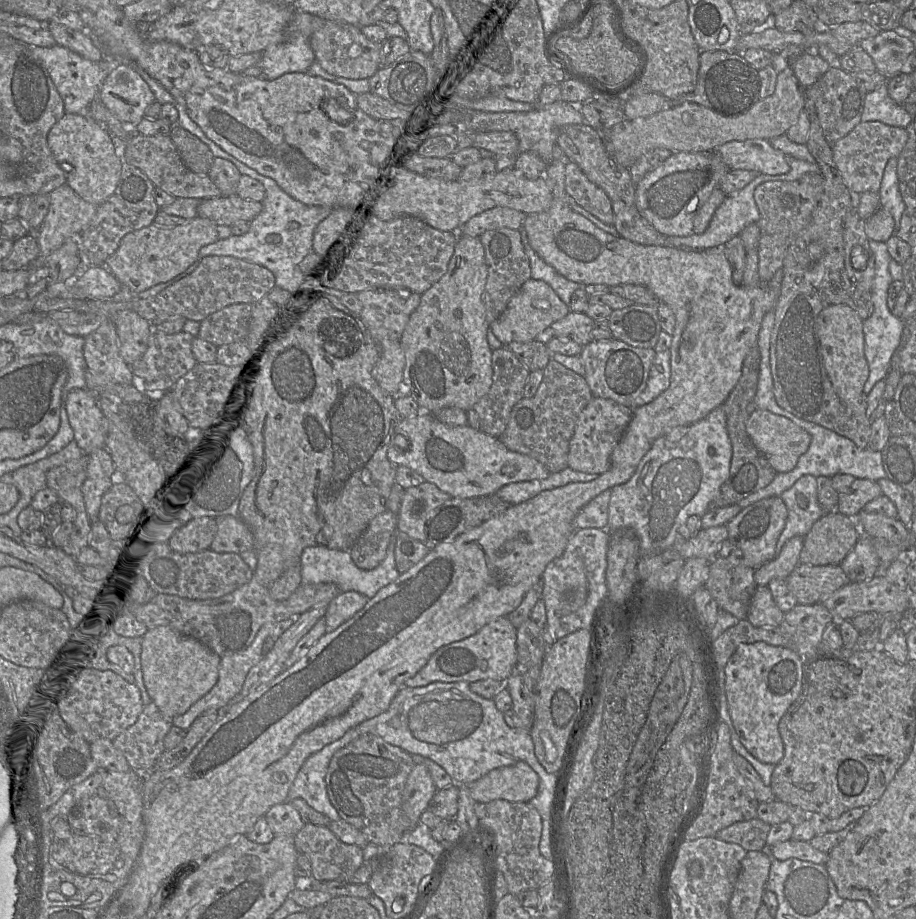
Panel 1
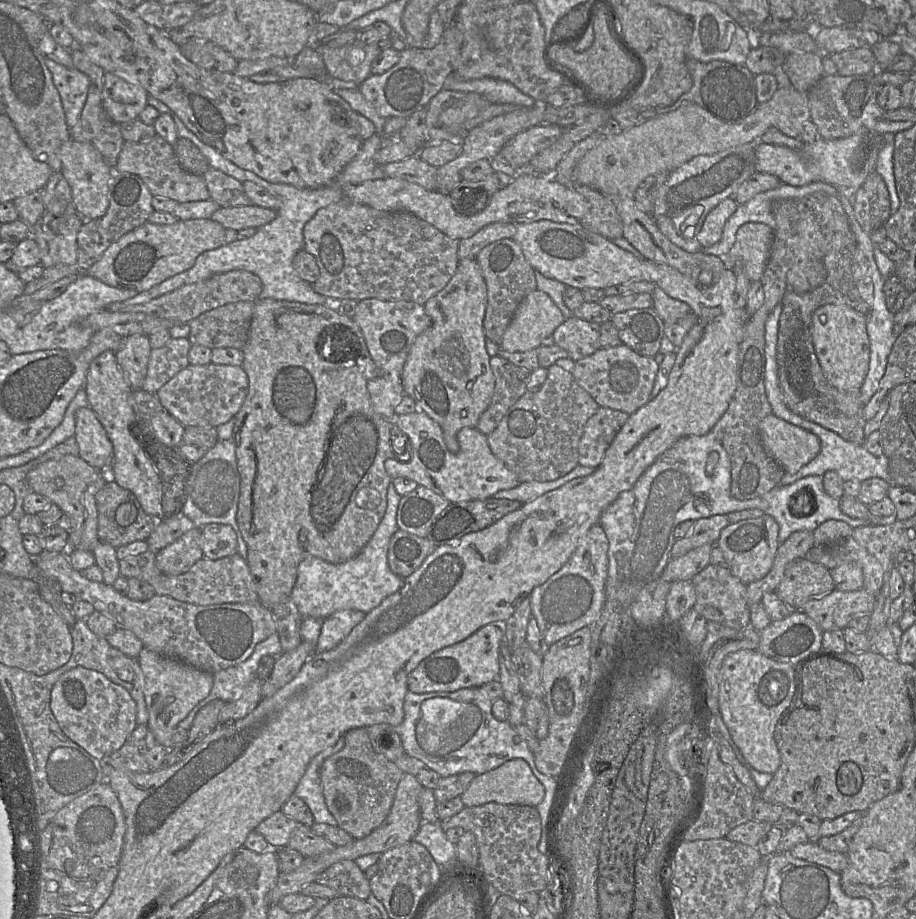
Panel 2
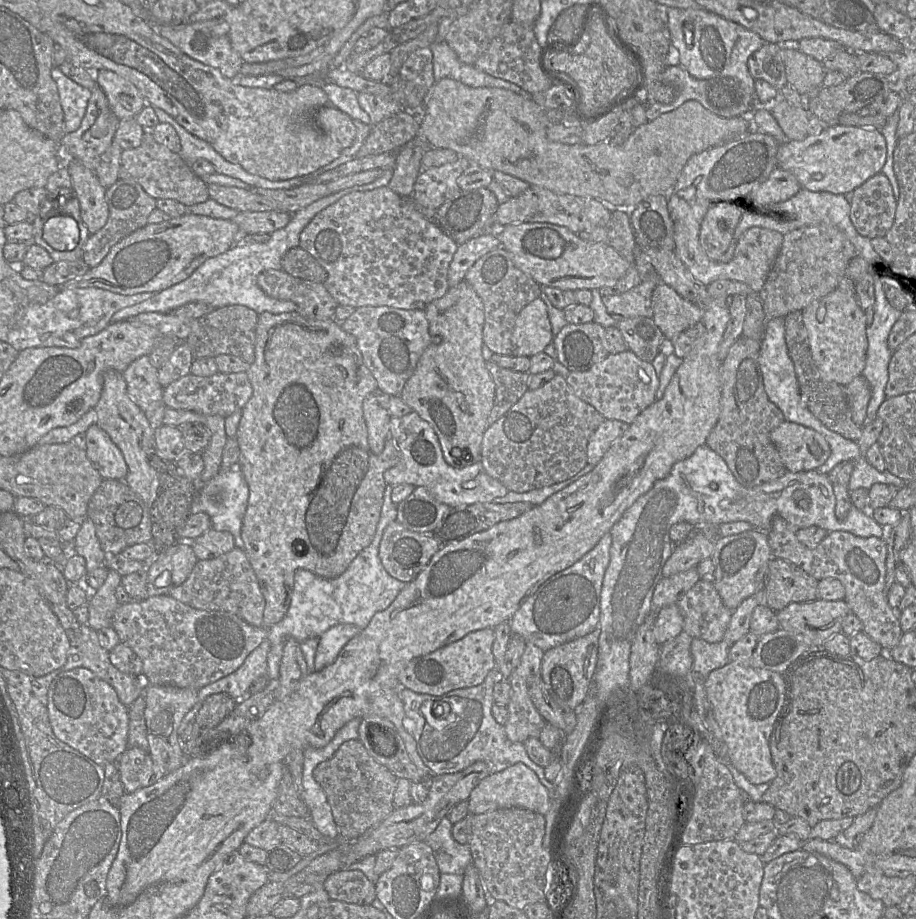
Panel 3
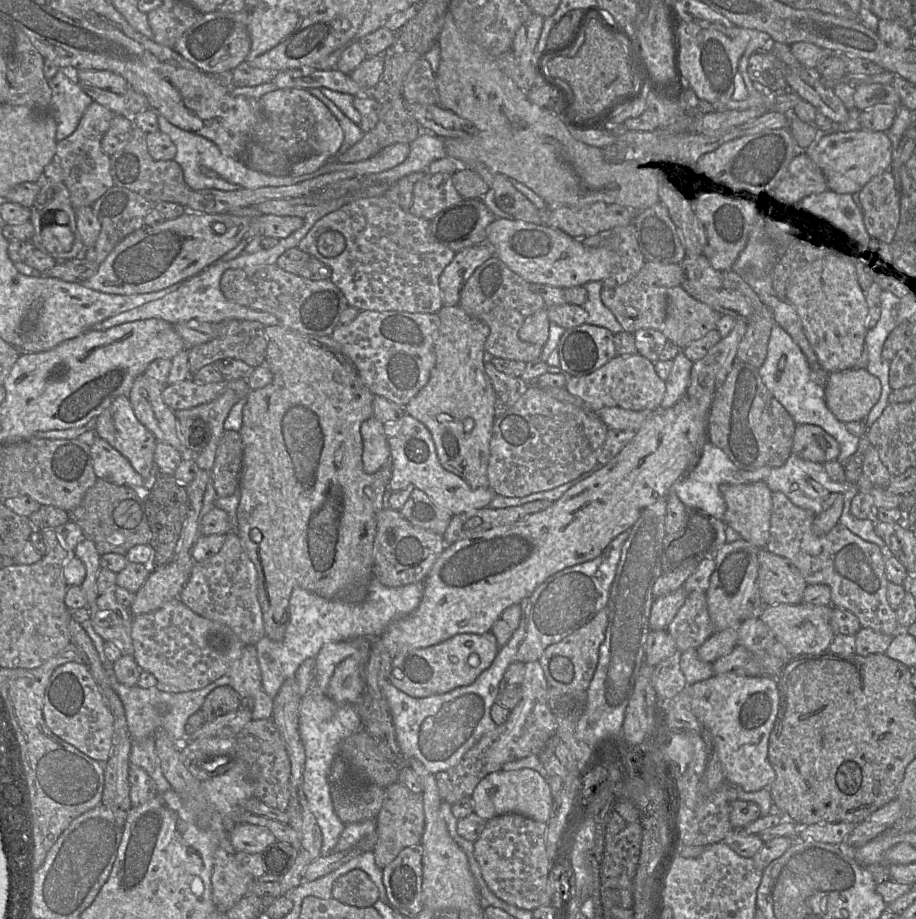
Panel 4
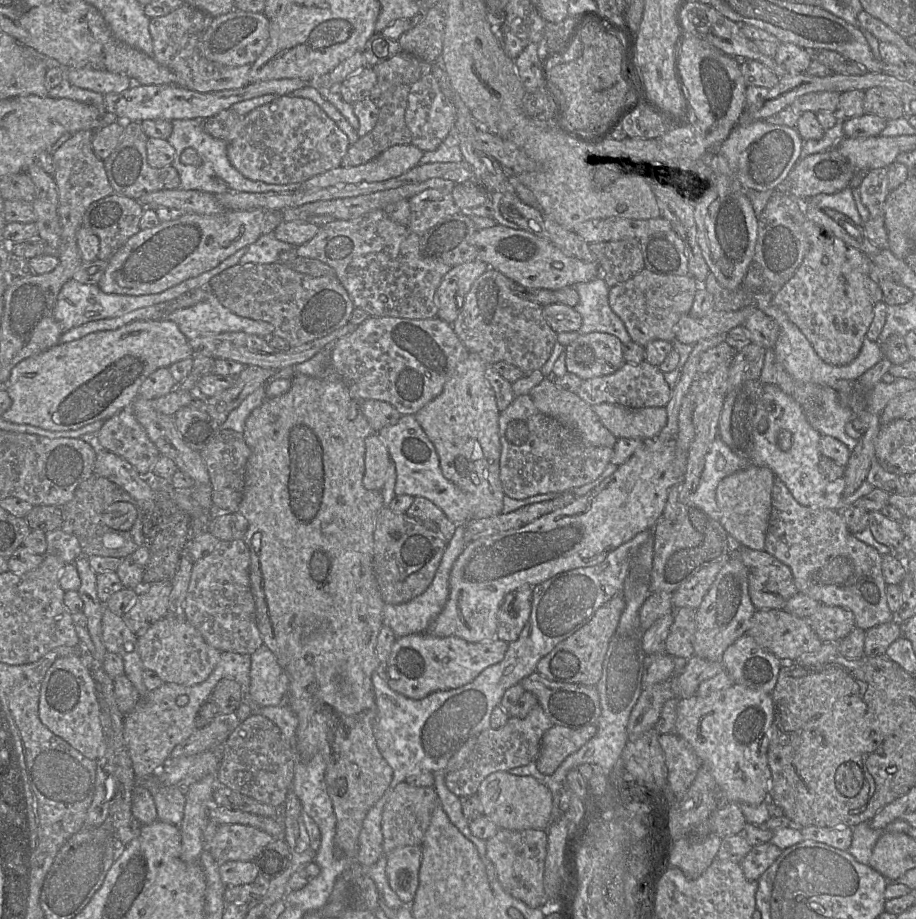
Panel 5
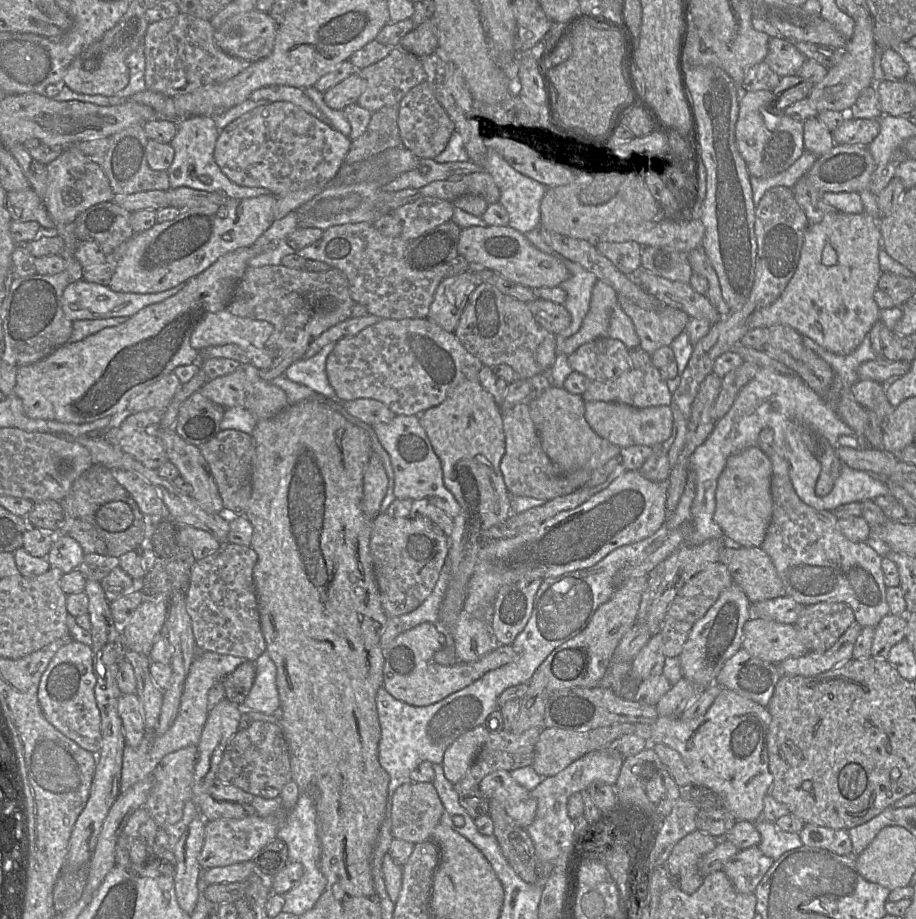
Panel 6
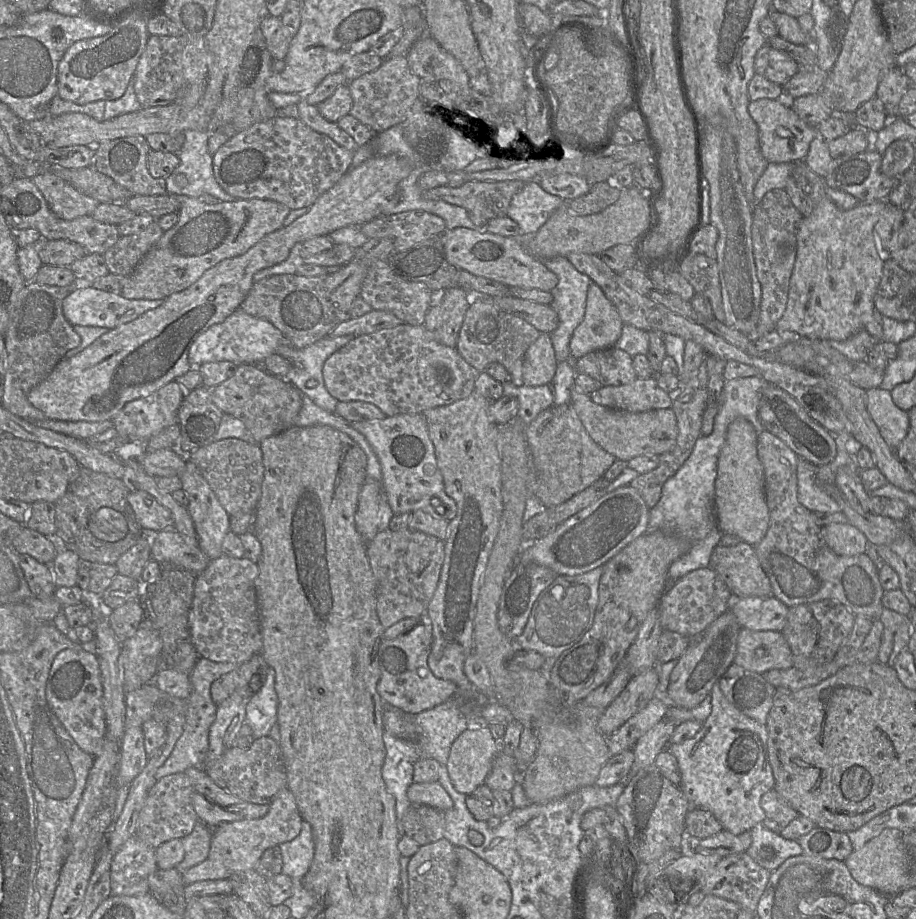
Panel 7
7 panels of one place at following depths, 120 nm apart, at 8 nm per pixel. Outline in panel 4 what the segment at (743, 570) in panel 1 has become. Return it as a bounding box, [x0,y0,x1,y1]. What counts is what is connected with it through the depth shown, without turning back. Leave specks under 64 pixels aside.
[667,593,714,652]

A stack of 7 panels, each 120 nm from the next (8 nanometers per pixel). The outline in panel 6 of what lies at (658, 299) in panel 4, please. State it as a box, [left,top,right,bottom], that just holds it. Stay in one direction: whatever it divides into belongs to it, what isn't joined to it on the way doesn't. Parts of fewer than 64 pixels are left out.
[617,295,690,355]

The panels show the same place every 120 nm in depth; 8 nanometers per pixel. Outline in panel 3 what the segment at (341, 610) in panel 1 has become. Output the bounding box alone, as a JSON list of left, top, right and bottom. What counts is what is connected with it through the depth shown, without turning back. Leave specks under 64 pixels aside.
[315,623,361,671]

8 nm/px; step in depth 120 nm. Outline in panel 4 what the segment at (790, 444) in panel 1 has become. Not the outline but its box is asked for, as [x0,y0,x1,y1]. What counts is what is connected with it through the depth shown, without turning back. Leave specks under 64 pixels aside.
[792,424,840,464]

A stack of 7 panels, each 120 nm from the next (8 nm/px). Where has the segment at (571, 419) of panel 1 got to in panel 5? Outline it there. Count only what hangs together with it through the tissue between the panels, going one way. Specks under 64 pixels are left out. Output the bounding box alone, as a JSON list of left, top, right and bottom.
[499,394,613,500]

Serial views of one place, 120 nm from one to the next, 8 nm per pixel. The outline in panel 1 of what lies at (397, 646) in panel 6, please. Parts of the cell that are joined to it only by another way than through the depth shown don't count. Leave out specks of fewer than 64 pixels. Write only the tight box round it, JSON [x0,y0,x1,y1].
[404,616,517,688]

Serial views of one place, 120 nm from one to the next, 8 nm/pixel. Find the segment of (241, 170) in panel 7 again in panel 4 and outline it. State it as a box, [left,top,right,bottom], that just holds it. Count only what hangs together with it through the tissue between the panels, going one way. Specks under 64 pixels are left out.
[241,88,344,176]

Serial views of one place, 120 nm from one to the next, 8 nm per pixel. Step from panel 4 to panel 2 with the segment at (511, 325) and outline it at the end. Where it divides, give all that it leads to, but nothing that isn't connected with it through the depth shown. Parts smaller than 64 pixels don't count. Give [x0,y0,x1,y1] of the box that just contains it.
[476,238,537,344]

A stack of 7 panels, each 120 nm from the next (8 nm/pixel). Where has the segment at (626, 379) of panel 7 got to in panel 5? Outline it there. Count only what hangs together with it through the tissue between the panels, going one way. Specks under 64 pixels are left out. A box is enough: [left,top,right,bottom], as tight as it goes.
[564,334,625,380]

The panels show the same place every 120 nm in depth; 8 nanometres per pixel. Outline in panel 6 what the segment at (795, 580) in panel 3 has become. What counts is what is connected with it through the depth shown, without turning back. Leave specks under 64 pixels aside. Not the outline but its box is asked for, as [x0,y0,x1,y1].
[719,546,786,604]

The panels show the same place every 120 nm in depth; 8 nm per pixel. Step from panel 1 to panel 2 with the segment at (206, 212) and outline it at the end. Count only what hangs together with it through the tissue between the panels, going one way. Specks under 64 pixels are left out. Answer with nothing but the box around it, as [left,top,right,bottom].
[211,205,277,229]

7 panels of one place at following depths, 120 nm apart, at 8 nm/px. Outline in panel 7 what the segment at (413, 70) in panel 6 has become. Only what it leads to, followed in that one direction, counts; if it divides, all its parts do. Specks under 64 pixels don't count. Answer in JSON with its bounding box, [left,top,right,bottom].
[348,56,419,135]

